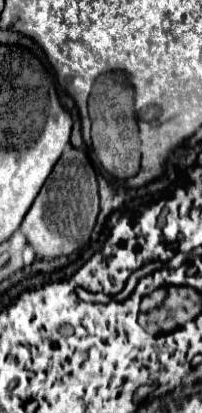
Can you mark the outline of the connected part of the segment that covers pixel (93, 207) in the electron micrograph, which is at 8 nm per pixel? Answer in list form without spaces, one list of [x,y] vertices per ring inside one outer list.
[[[67,145],[57,165],[53,167],[53,173],[47,177],[45,185],[41,187],[41,193],[37,195],[29,213],[25,215],[25,221],[21,223],[19,231],[33,247],[35,259],[51,261],[55,257],[79,251],[89,241],[97,213],[99,213],[99,193],[97,193],[95,169],[85,151]]]

